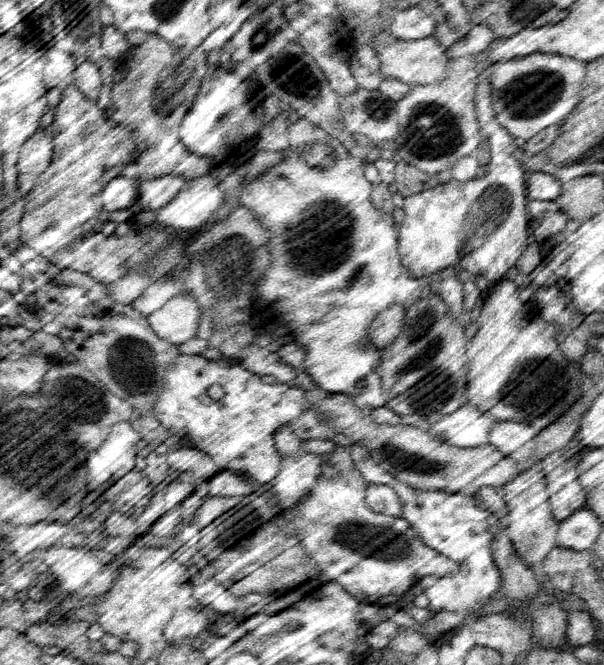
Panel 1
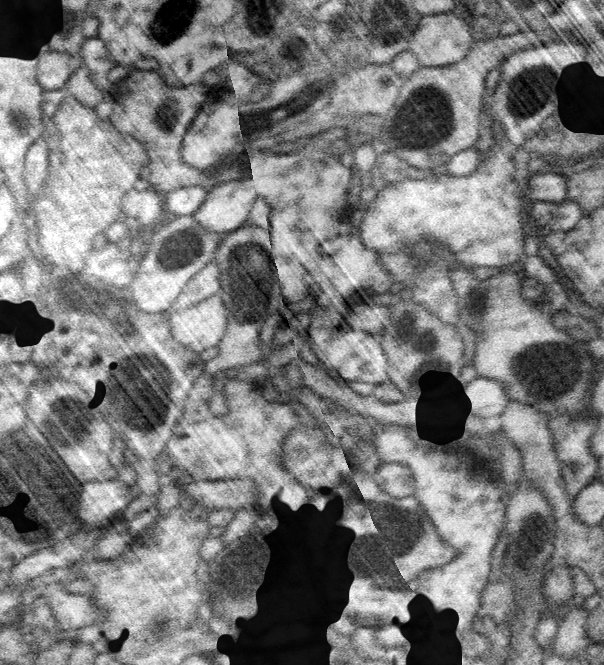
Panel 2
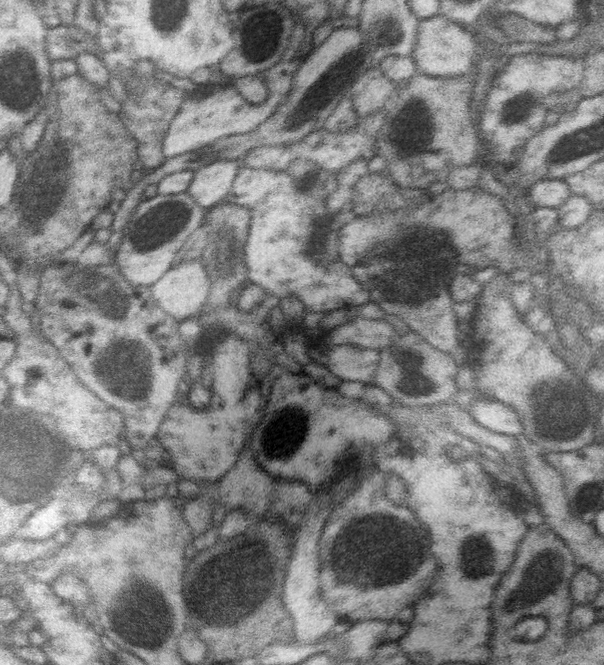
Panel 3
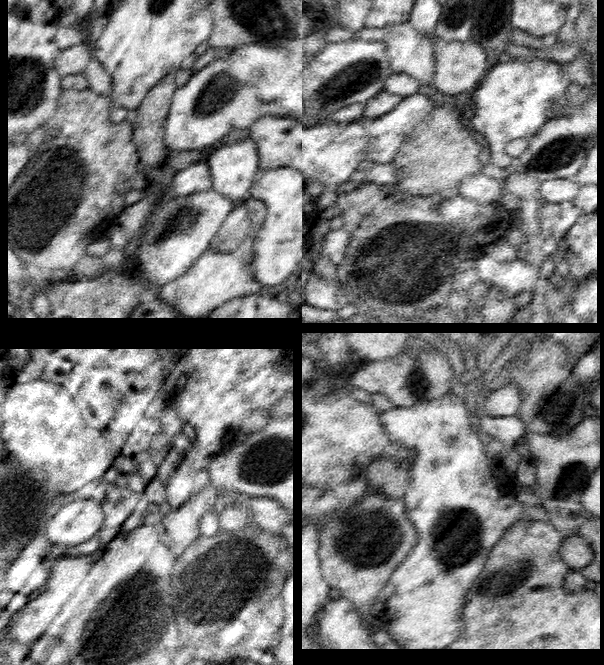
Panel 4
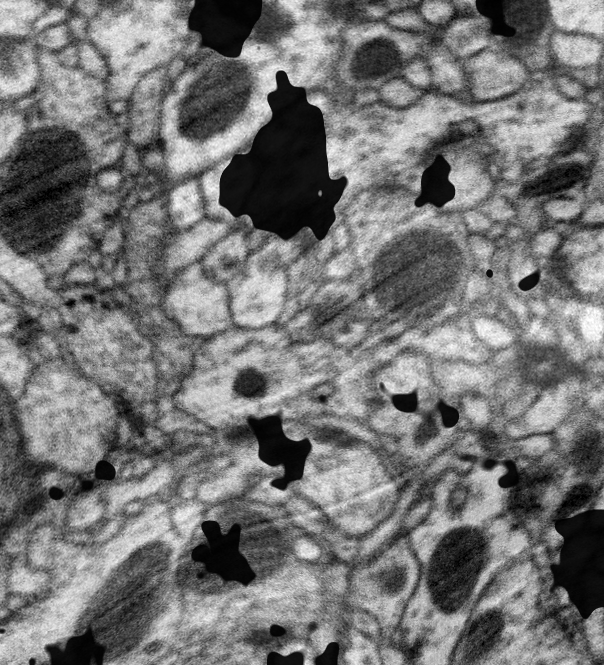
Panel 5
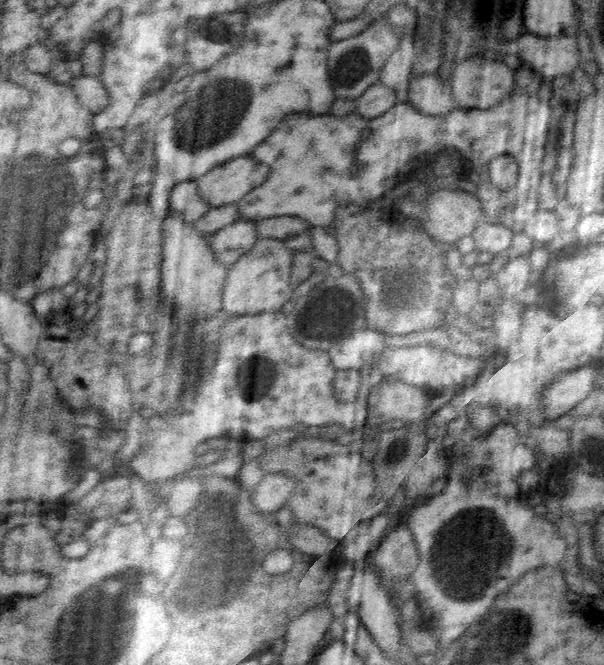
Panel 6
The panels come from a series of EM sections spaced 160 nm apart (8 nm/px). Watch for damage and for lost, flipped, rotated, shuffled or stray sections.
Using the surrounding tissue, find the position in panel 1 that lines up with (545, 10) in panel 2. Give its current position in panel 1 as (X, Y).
(544, 23)

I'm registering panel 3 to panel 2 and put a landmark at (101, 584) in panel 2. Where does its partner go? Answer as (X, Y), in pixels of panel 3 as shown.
(101, 553)

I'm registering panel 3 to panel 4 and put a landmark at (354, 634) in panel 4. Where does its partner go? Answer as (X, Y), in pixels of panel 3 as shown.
(365, 656)

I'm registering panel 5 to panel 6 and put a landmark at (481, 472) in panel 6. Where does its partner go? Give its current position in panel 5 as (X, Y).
(473, 490)

